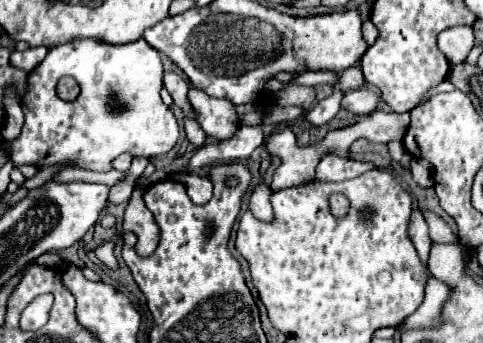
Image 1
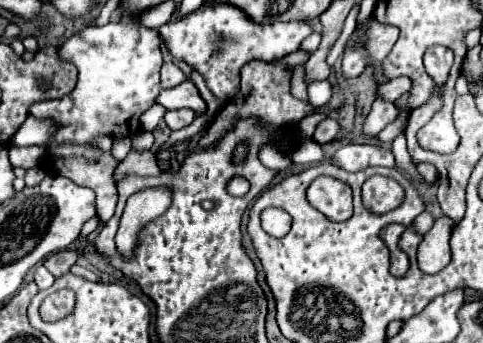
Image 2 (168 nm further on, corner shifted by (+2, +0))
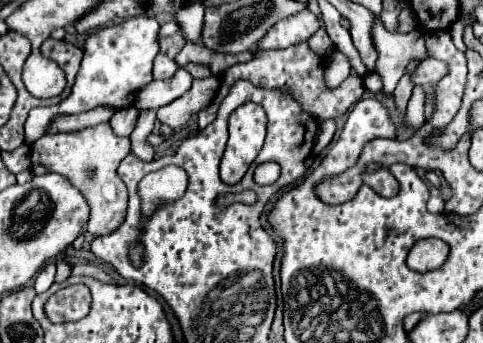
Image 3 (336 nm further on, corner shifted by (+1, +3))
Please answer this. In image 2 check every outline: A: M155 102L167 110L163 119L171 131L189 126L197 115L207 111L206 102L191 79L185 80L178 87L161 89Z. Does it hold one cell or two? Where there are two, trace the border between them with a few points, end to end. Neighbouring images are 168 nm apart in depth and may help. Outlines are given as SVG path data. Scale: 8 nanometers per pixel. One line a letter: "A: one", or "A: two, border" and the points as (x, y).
A: two, border (167, 110), (187, 107), (196, 115)

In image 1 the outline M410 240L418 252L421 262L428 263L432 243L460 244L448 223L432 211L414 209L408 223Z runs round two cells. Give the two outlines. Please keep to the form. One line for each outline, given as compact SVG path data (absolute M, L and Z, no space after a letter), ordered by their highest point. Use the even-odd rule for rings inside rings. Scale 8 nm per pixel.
M414 209L411 213L408 223L408 237L410 237L412 244L416 247L421 262L427 265L430 247L433 242L430 236L428 236L428 224L422 214L422 211L419 209Z
M425 210L422 212L428 224L428 236L433 243L444 244L460 244L458 237L453 234L453 231L448 223L435 212Z

